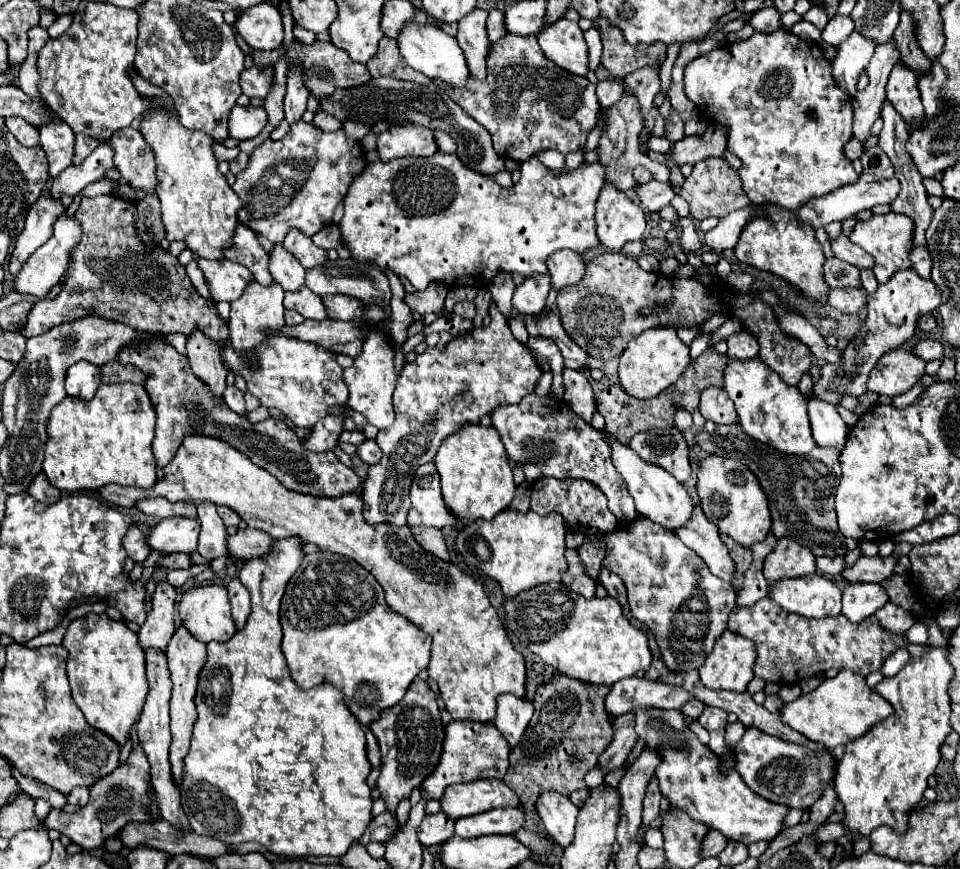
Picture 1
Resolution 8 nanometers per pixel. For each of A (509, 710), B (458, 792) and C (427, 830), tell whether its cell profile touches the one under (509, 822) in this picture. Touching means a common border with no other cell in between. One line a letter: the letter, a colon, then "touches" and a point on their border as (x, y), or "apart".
A: apart
B: touches (486, 810)
C: touches (453, 827)

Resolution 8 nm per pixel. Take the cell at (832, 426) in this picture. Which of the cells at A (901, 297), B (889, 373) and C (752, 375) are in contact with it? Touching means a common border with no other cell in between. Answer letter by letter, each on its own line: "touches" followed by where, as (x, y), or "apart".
A: touches (824, 401)
B: apart
C: touches (810, 424)

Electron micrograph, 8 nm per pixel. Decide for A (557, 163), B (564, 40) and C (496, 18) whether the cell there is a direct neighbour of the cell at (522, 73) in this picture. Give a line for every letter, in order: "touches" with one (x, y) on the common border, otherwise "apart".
A: touches (550, 149)
B: touches (555, 62)
C: touches (499, 39)

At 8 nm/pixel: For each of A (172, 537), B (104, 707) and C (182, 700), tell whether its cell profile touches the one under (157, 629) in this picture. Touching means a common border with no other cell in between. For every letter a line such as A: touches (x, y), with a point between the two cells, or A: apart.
A: apart
B: touches (139, 643)
C: touches (169, 641)

